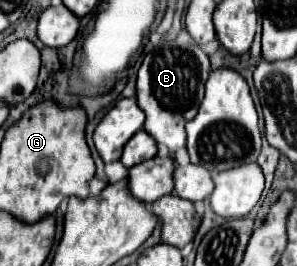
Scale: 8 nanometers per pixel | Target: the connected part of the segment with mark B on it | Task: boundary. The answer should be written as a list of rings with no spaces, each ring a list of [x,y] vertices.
[[[165,42],[153,52],[145,54],[137,74],[137,106],[145,112],[145,132],[149,132],[157,144],[175,152],[185,146],[185,124],[197,114],[205,82],[211,72],[209,56],[197,44],[179,46],[177,42]]]

